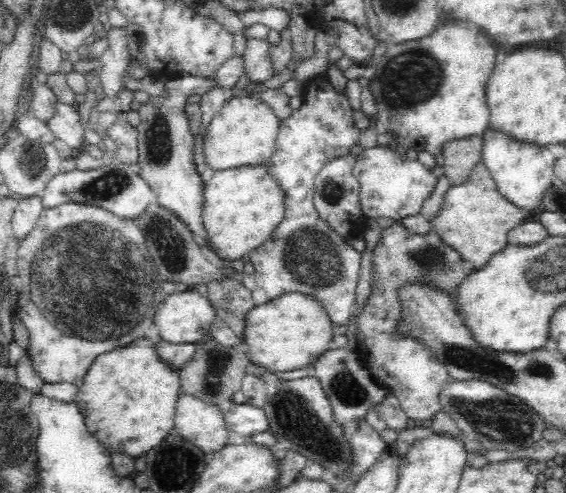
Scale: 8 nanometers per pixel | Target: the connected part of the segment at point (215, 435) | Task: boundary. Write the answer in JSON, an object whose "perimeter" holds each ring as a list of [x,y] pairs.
{"perimeter":[[[182,391],[175,403],[174,428],[205,452],[215,452],[227,444],[220,406]]]}

